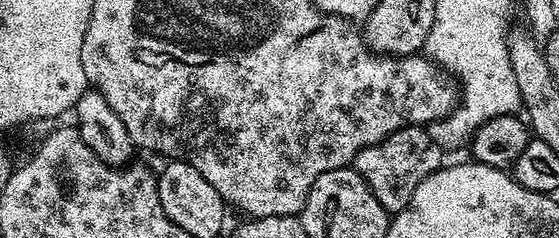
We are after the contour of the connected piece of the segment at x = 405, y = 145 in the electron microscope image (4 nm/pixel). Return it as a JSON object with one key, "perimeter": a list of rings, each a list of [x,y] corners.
{"perimeter":[[[404,125],[398,131],[386,135],[378,143],[370,147],[362,147],[352,159],[351,168],[362,177],[366,187],[374,193],[374,199],[382,203],[382,207],[390,215],[403,211],[406,203],[418,191],[418,183],[441,168],[446,157],[445,150],[428,134],[427,128],[419,125]]]}

